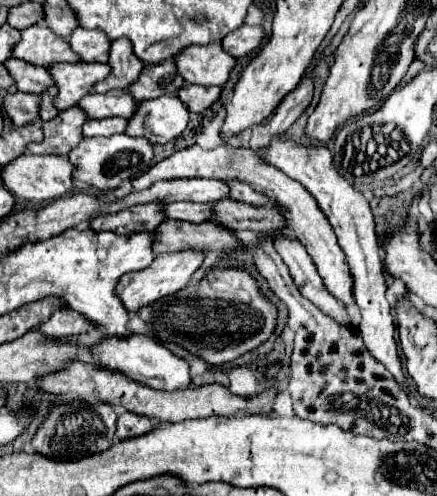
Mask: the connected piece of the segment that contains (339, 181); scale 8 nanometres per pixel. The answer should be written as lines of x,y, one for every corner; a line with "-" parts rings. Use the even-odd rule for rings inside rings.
275,137
271,139
269,147
261,149
261,159
267,165
277,167
279,171
283,171
285,175
289,175
291,179
299,181
317,201
317,205
321,207
321,211
325,213
325,217
329,219
339,247
343,249
345,257
347,257
347,265
351,269
351,277
353,277
353,297
355,303
361,311
361,325
359,325
359,333
363,337
365,347
369,349
369,353
387,367
387,371
391,371
391,375
395,377
395,381
405,387
405,377
401,371
401,359
397,353
397,343
395,343
395,327
393,327
393,317
391,317
391,305
385,299
385,279
383,279
383,261
381,261
381,249
377,243
377,235
375,235
375,221
373,221
373,213
369,207
369,201
349,183
345,181
333,167
333,155
325,145
301,145
295,143
291,139
285,137

